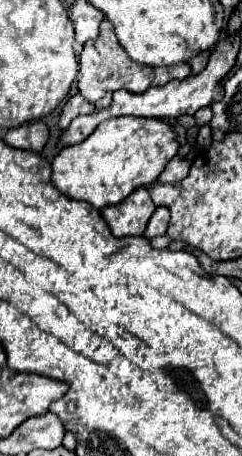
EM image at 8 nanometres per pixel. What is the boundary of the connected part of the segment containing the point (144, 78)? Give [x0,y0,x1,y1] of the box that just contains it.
[77,29,191,111]

